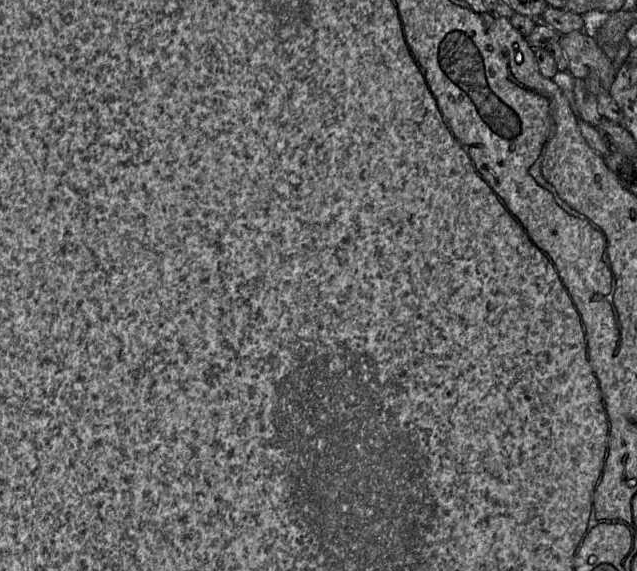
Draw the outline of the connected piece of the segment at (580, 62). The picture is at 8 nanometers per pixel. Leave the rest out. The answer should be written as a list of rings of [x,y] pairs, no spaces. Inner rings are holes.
[[[573,31],[562,35],[559,43],[568,58],[567,71],[574,78],[585,79],[590,73],[596,73],[601,92],[610,91],[617,69],[594,37],[584,31]]]

